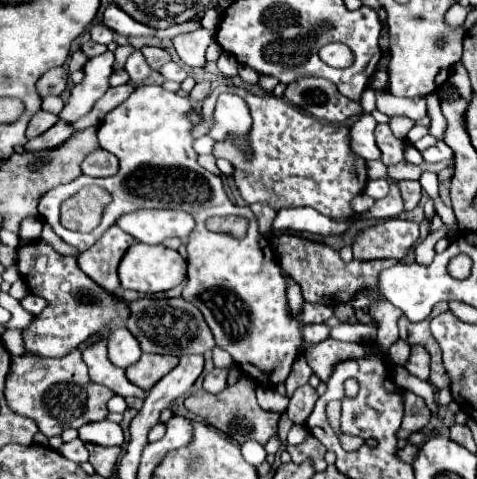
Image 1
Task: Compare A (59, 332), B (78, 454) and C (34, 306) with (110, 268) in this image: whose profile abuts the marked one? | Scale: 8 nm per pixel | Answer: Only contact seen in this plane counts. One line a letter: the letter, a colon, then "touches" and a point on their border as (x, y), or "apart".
A: touches (94, 281)
B: apart
C: apart

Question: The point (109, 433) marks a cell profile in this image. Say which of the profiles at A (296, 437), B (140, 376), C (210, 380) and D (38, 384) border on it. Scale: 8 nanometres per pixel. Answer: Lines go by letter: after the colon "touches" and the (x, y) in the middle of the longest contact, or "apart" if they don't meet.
A: apart
B: apart
C: apart
D: touches (91, 421)

